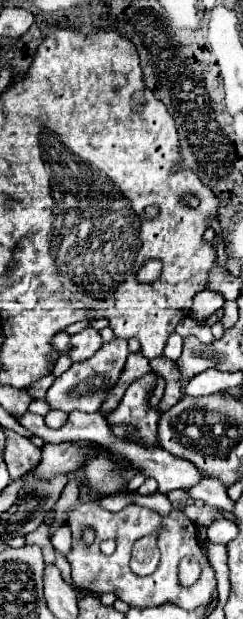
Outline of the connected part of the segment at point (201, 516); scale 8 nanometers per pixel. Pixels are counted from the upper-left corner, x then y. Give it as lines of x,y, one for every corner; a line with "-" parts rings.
180,506
180,508
176,508
176,510
180,510
180,512
184,512
192,522
196,522
196,524
200,524
200,526
210,526
214,520
220,520
222,518
222,512
220,510
216,510
216,508
208,508
208,506
204,506
204,508
196,508
196,506

